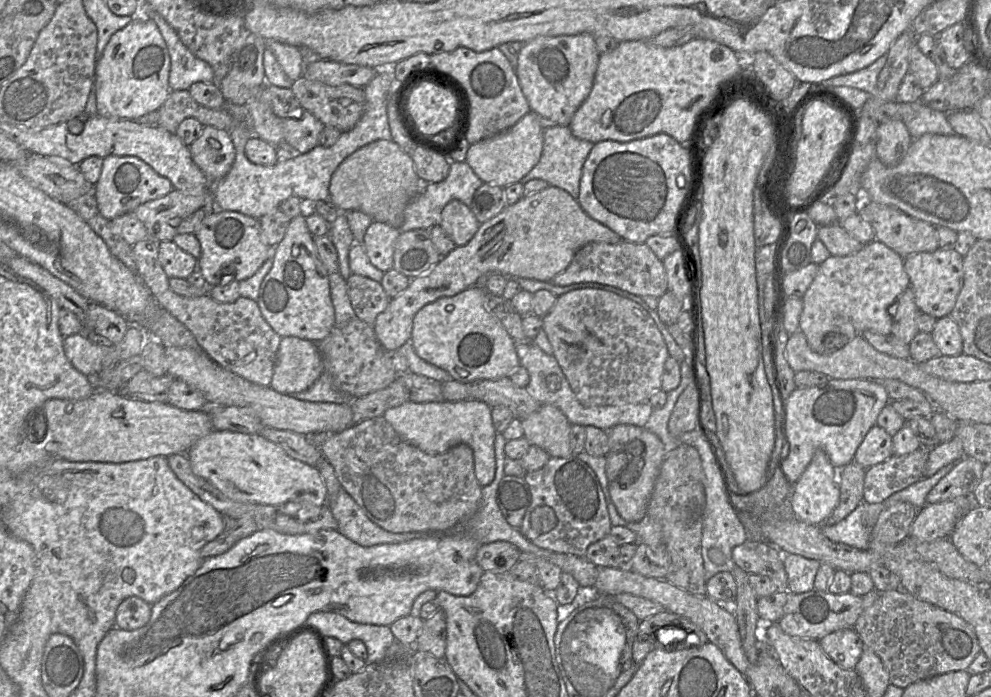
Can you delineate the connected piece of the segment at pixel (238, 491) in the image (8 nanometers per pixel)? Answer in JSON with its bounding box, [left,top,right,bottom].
[186,430,327,505]

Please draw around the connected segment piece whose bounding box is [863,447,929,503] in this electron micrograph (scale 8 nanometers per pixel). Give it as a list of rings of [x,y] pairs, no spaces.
[[[921,447],[907,455],[892,455],[866,469],[863,501],[881,503],[892,494],[924,478],[929,449]]]

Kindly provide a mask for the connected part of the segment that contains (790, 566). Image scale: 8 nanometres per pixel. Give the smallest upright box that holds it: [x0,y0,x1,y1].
[783,554,821,594]

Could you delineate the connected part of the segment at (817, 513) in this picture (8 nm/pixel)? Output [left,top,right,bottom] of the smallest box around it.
[788,449,839,526]

